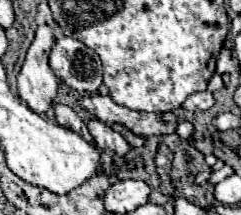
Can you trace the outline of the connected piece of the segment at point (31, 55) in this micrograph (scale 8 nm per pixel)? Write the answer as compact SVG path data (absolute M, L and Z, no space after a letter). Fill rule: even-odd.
M41 25L35 31L35 39L27 49L25 63L17 75L19 97L29 105L31 111L43 115L51 109L53 97L57 95L59 79L51 73L49 51L55 43L53 27Z

